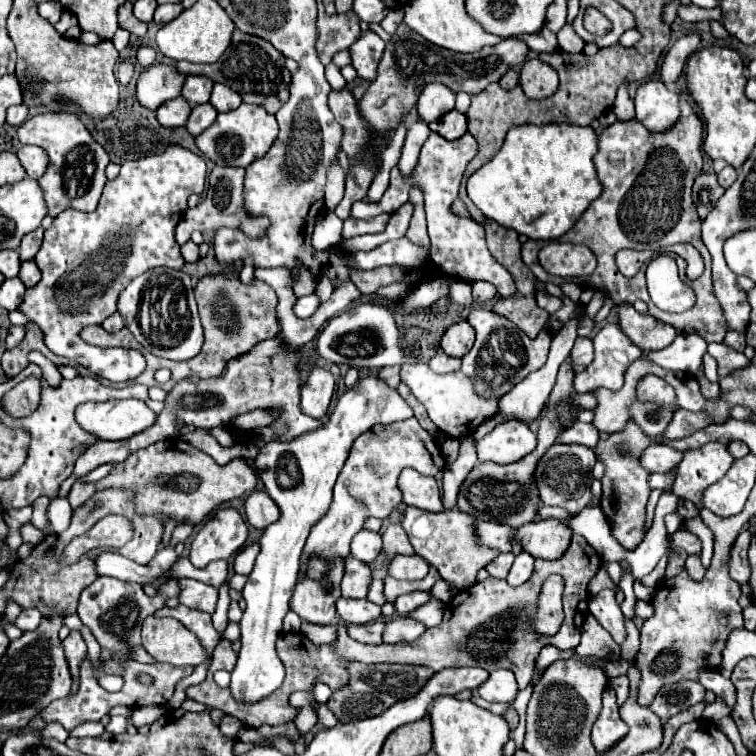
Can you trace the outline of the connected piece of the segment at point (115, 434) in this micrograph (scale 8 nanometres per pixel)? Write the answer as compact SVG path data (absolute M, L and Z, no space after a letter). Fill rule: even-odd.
M108 400L108 402L86 402L76 408L76 420L88 432L94 432L100 440L124 440L156 422L156 412L152 412L142 400Z

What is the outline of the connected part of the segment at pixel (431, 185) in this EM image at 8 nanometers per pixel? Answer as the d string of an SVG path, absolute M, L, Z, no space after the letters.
M432 132L422 146L418 164L412 170L412 174L402 176L398 165L394 166L390 172L390 186L388 186L386 194L382 196L382 200L378 204L354 204L350 210L350 216L358 218L358 220L372 220L374 216L378 216L382 212L392 214L402 204L408 202L408 194L410 194L412 186L418 186L424 194L428 234L430 234L430 242L432 242L432 250L430 250L432 264L438 270L442 270L442 274L448 278L460 278L466 282L470 282L470 280L472 282L476 282L476 280L492 282L498 288L498 294L502 298L510 298L516 294L516 284L514 284L510 272L498 260L494 260L494 256L486 248L484 228L480 224L476 224L472 218L458 218L450 212L450 204L458 198L462 174L464 174L468 162L474 158L476 150L478 150L478 142L472 134L464 134L462 138L450 142L450 140L444 140L440 134Z

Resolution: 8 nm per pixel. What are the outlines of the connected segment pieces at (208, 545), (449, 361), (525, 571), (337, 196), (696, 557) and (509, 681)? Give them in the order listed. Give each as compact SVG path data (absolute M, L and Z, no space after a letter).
M220 508L192 542L192 564L206 568L212 560L232 558L248 540L248 526L234 508Z
M442 350L428 362L428 366L438 372L438 374L448 374L448 372L456 372L460 370L460 360L458 358L452 358L452 356L446 356Z
M526 552L518 554L512 568L510 568L510 574L508 574L508 584L510 586L520 586L524 584L530 576L532 576L532 568L534 568L534 558Z
M330 168L330 178L326 182L326 208L334 210L342 196L344 196L344 170L342 168Z
M690 554L690 556L686 558L686 570L688 570L688 574L690 574L694 580L702 580L702 576L704 576L704 566L702 566L702 562L700 562L700 554Z
M494 670L488 680L478 688L478 694L488 702L512 702L518 692L516 678L510 670Z

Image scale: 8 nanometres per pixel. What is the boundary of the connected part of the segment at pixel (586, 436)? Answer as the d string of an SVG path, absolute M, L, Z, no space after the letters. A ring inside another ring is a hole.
M583 422L572 424L570 428L562 430L558 434L558 438L556 438L556 442L560 442L560 444L572 444L572 442L576 442L576 444L590 446L590 448L596 448L598 440L600 440L598 430L592 426L592 423Z

